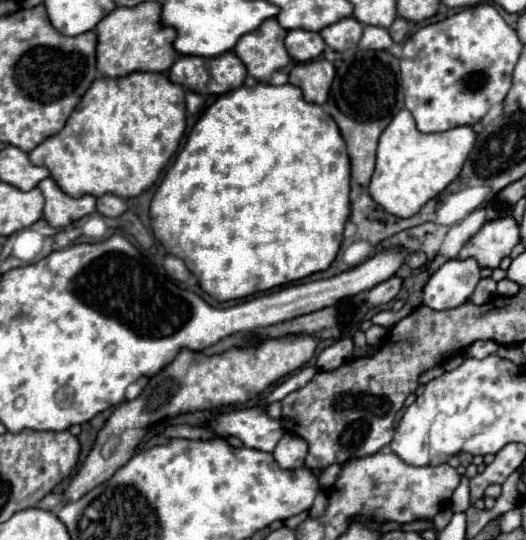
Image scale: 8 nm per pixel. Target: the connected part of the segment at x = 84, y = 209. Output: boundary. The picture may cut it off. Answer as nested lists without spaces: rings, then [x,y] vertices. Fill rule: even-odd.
[[[46,178],[44,182],[38,184],[46,198],[44,206],[44,218],[48,220],[50,226],[54,228],[64,228],[92,212],[96,212],[96,198],[86,194],[82,198],[72,198],[64,194],[52,178]]]

